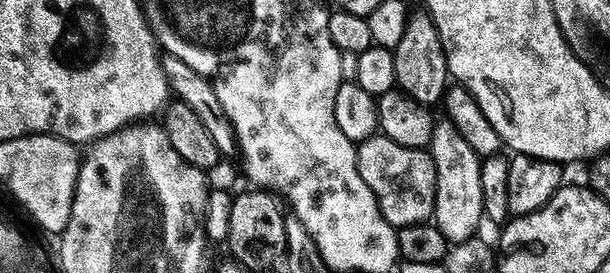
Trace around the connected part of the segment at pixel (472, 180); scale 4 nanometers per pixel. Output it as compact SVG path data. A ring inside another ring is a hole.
M437 119L432 130L430 145L432 161L436 167L436 201L432 215L437 230L447 238L449 245L477 235L480 220L485 219L482 206L482 178L480 177L480 153L475 152L462 138L451 120Z

